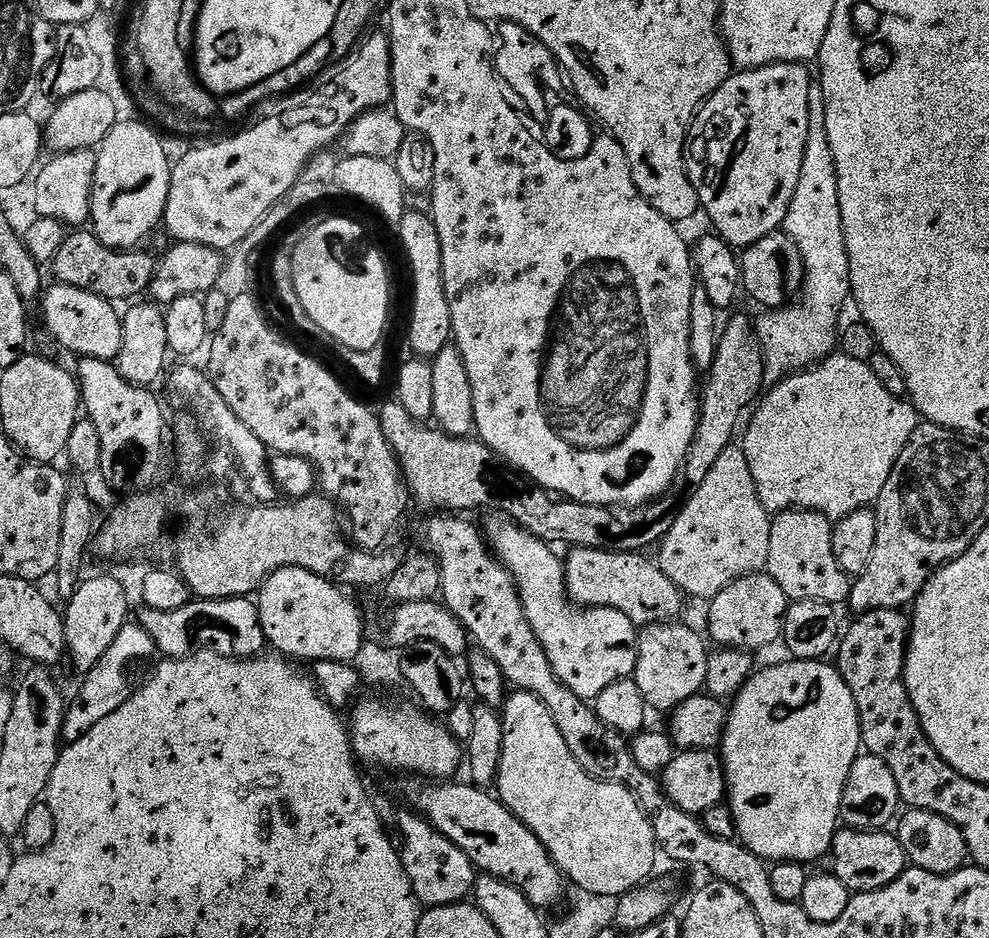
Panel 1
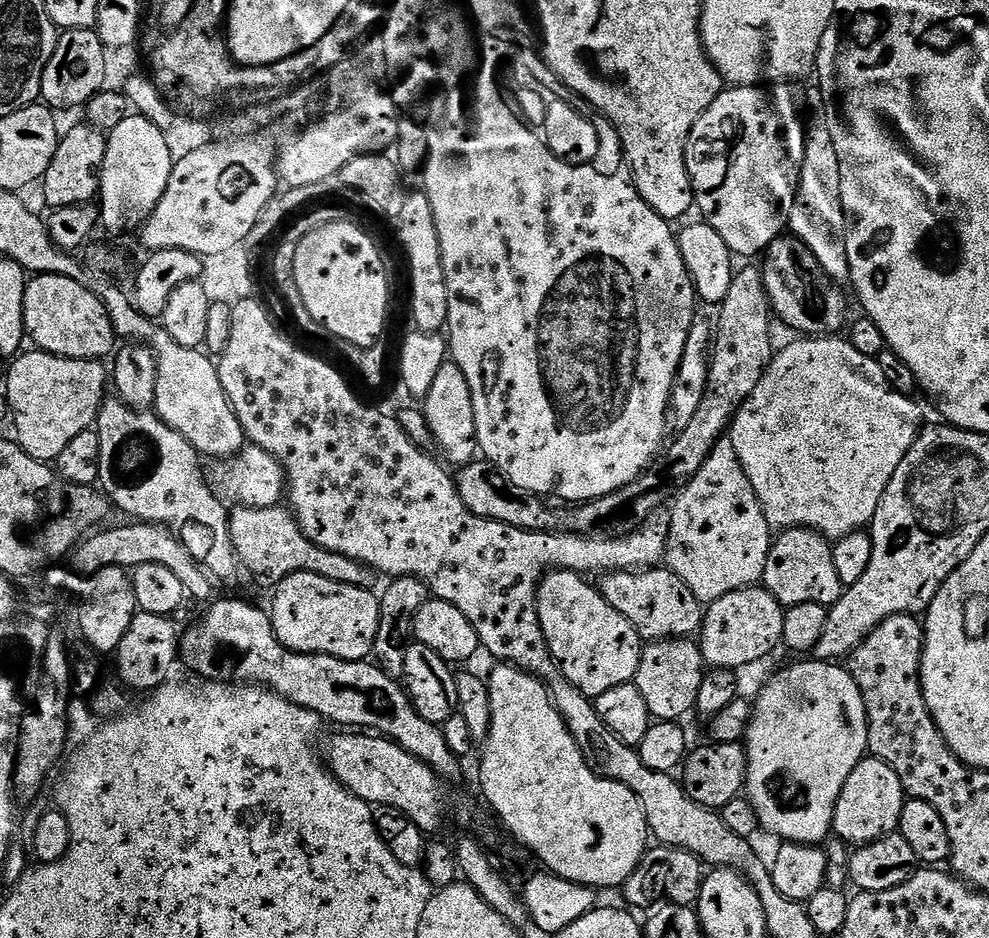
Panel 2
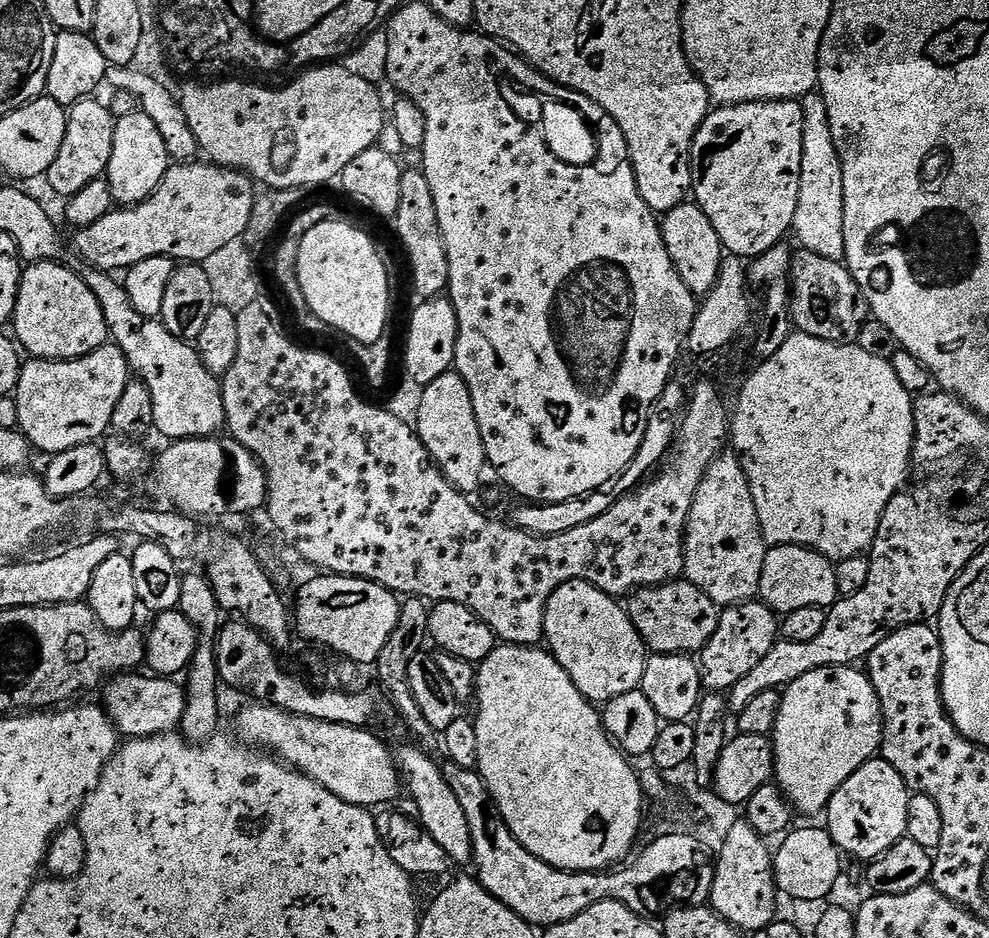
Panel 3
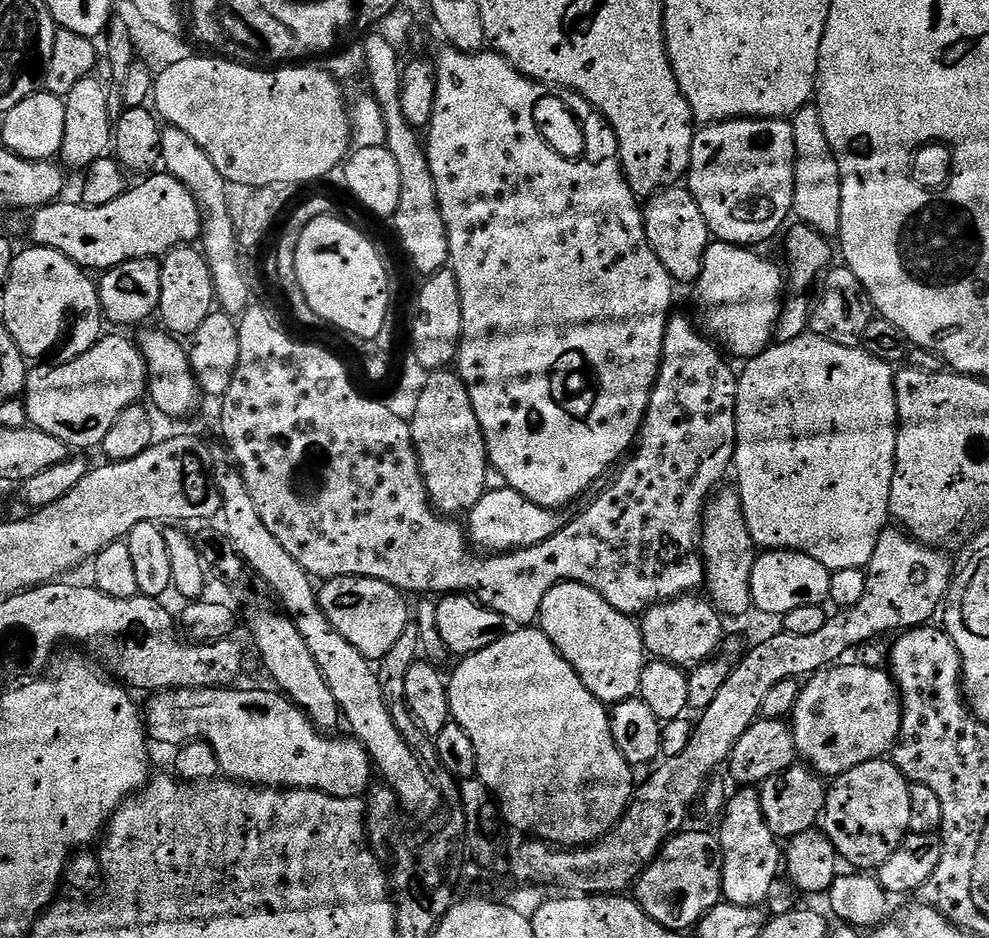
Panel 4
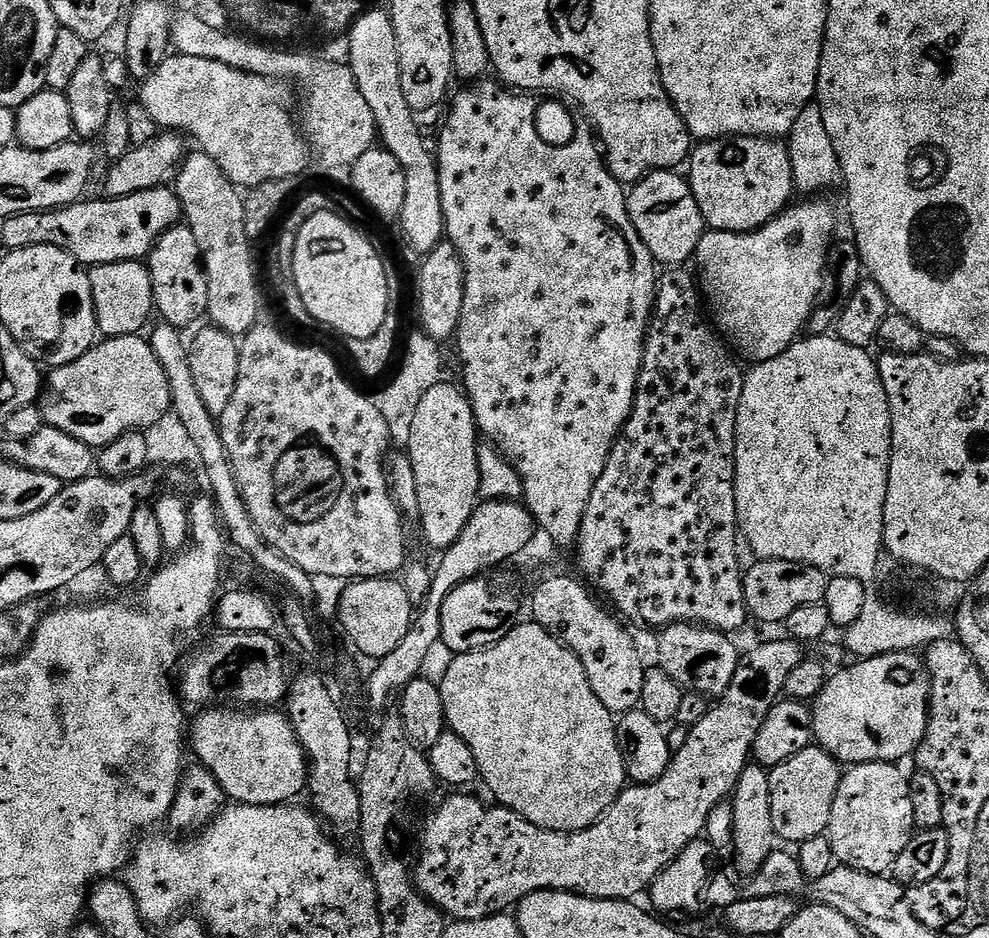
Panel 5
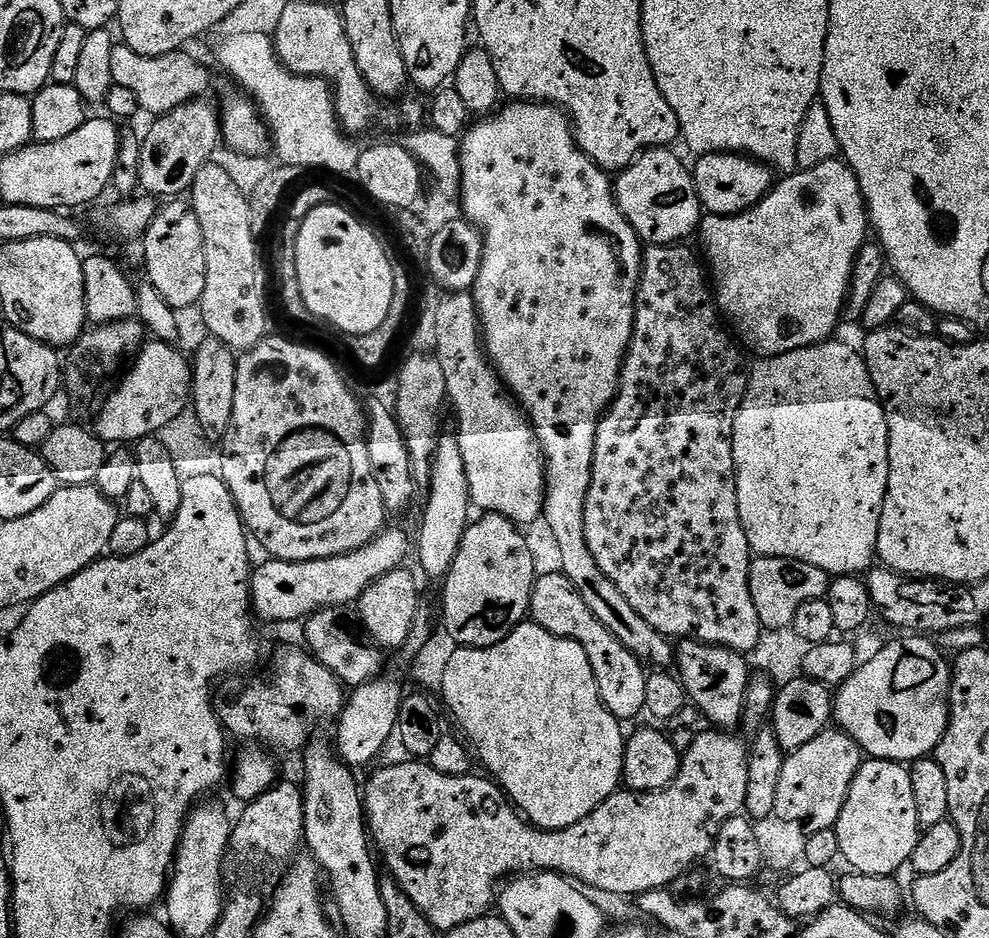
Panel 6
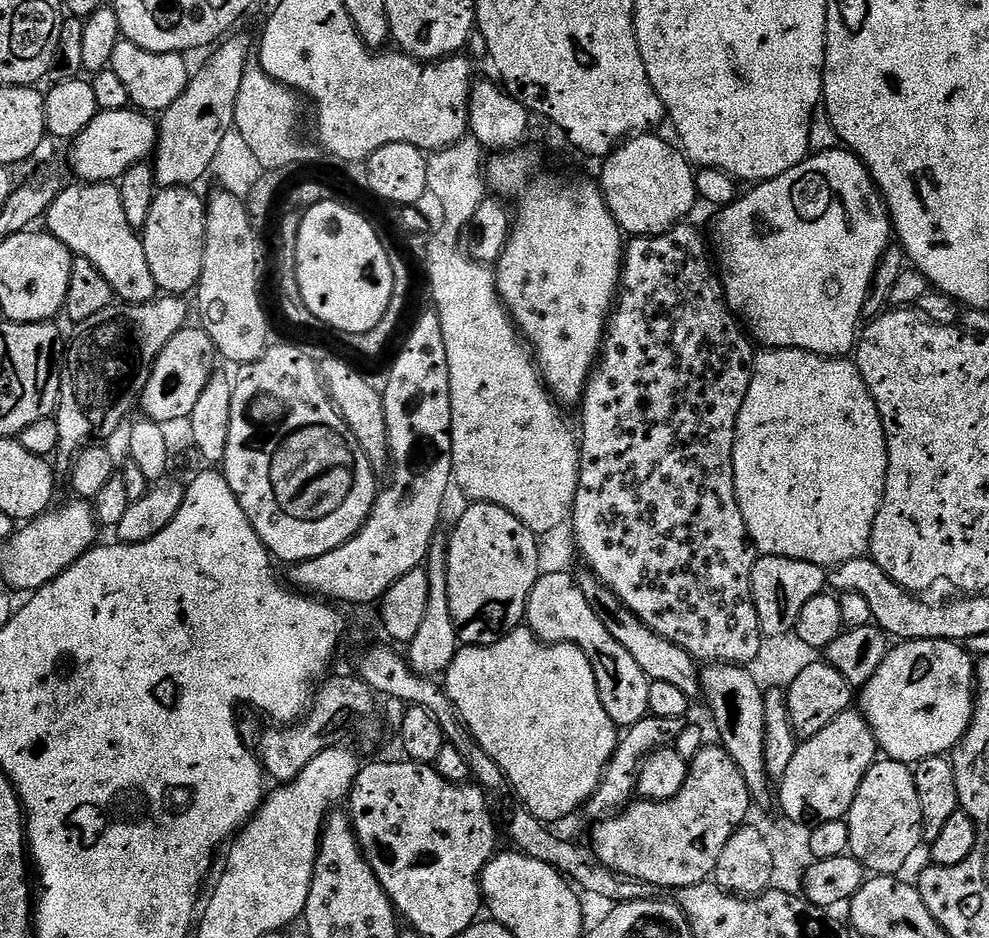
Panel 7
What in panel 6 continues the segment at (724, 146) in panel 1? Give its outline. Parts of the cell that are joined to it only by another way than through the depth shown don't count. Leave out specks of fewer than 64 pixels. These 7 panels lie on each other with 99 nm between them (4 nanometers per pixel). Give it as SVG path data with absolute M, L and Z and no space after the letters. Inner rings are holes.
M710 152L695 162L696 193L705 213L714 216L737 216L739 212L747 212L765 194L772 191L773 169L767 164L753 160L751 156L734 152Z

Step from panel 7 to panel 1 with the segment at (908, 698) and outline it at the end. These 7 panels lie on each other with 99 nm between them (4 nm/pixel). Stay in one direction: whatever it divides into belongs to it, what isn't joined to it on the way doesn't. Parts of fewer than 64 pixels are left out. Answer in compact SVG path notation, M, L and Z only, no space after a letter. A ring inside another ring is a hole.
M788 658L785 664L772 664L753 674L746 686L734 697L730 704L728 713L728 725L724 731L722 741L722 759L724 762L724 773L728 779L728 790L726 803L732 809L732 817L736 823L739 843L758 857L759 860L771 862L772 864L803 864L811 865L811 860L820 860L829 855L834 842L834 834L838 831L840 819L840 803L842 794L846 790L846 782L850 778L850 770L854 766L856 757L861 755L862 745L860 743L860 724L858 706L850 692L850 688L843 681L842 674L836 666L824 660L797 660Z

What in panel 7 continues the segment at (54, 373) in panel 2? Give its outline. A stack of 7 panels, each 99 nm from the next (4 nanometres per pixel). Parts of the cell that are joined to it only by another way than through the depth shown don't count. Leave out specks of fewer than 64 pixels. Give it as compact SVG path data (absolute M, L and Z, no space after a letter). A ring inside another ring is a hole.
M186 326L158 354L158 358L152 367L150 382L144 387L144 395L140 397L139 411L147 419L156 421L160 425L172 422L175 419L191 417L198 398L202 398L202 392L217 371L218 353L210 334L203 327Z

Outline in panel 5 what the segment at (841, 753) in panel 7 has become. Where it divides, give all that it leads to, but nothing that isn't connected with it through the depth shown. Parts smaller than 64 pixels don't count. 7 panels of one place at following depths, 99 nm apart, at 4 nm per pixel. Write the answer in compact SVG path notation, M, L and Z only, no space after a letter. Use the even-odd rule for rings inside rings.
M819 746L798 750L794 758L786 758L786 762L770 769L768 774L770 778L770 818L774 822L776 835L781 841L789 840L792 846L799 846L810 838L818 838L827 833L830 810L834 810L834 798L838 794L841 775L840 761Z

